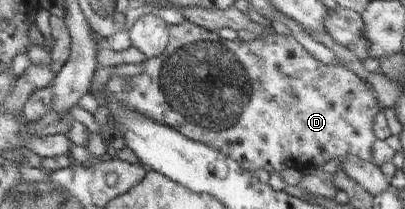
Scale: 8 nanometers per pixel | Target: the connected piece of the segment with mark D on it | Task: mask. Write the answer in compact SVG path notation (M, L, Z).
M188 20L176 25L169 25L167 31L168 43L164 47L164 51L156 57L146 58L146 61L142 62L142 72L132 76L132 79L128 81L128 85L126 85L128 89L119 91L114 95L120 101L120 105L126 105L128 109L132 109L132 113L143 114L144 117L151 118L152 121L170 126L182 137L201 143L229 157L240 165L240 169L246 169L246 171L253 172L255 169L264 169L270 174L285 169L294 169L300 172L304 167L322 166L327 161L344 154L354 155L372 164L372 143L377 140L372 133L372 126L374 115L380 110L377 105L378 101L372 92L372 88L343 65L324 65L320 63L307 51L304 51L302 45L290 34L260 35L260 37L254 37L249 42L240 38L225 40L219 38L216 31L208 31L190 23Z

